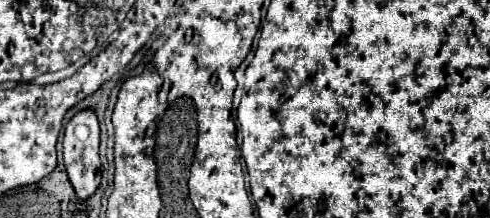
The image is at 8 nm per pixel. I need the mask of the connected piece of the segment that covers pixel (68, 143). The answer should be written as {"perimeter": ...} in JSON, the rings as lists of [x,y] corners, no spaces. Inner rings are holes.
{"perimeter":[[[83,109],[71,117],[63,137],[63,157],[69,181],[79,199],[89,199],[101,183],[101,159],[99,159],[99,123],[93,109]]]}

